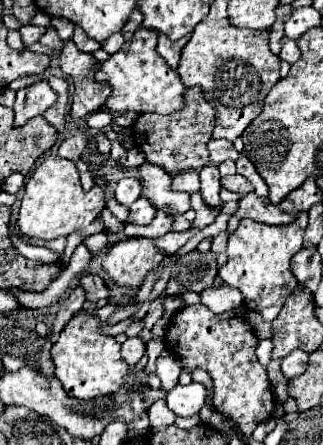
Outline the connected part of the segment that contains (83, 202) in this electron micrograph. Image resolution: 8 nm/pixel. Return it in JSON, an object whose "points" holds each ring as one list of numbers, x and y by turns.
{"points":[[46,158,40,166,34,168,24,186,24,198,18,214,18,230,40,240,68,236,74,230,86,228,96,216,100,216,104,202,106,196,100,186,90,188,90,192,82,190,80,174,74,162,64,158]]}

